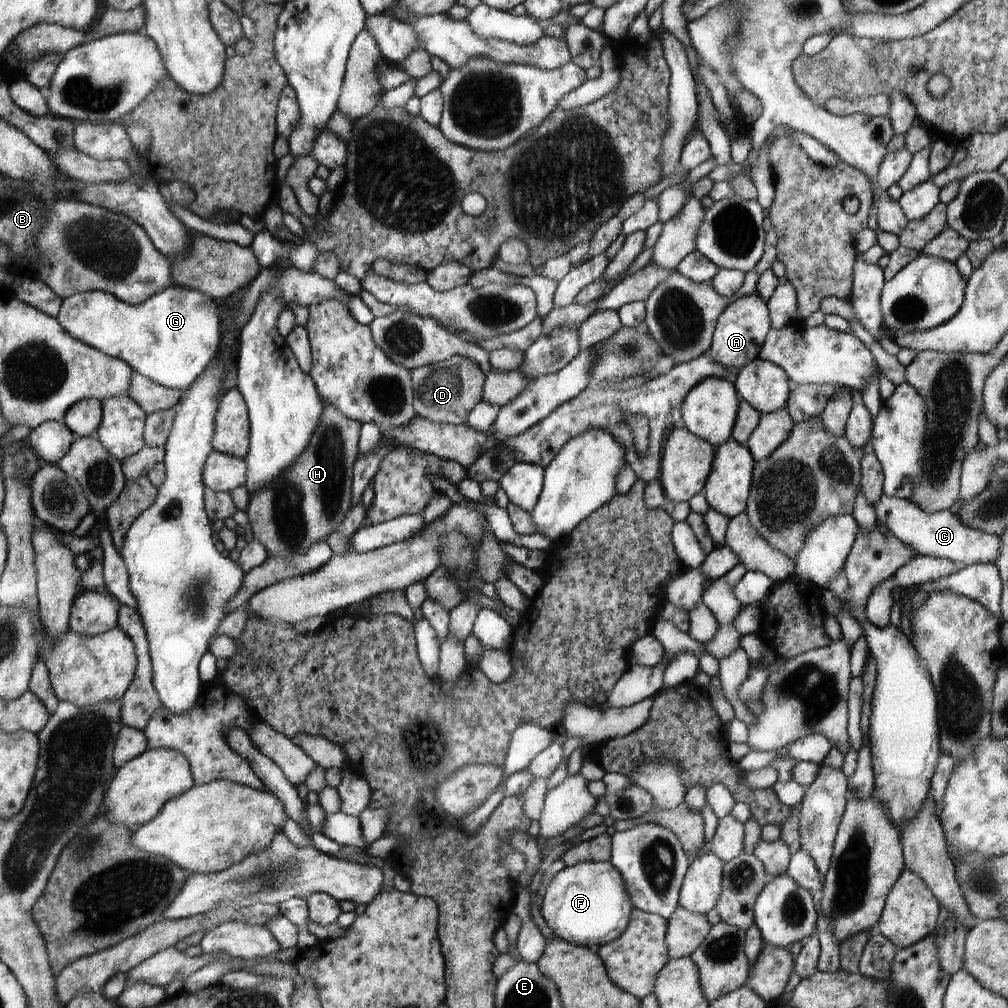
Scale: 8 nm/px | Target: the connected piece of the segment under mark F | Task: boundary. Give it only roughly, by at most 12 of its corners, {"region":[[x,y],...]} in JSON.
{"region":[[585,861],[554,875],[540,913],[597,949],[635,910],[623,874]]}

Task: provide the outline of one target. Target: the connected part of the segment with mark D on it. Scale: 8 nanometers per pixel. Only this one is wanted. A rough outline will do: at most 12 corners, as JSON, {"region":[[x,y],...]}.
{"region":[[466,356],[413,372],[419,418],[467,424],[484,374]]}

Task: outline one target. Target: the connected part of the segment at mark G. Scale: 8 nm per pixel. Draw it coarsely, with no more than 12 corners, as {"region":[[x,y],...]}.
{"region":[[214,298],[62,299],[76,340],[181,393],[222,342]]}

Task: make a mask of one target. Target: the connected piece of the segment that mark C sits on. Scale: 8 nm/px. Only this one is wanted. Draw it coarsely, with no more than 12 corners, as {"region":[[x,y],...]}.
{"region":[[883,493],[874,504],[916,556],[995,564],[999,537],[948,509],[928,514]]}

